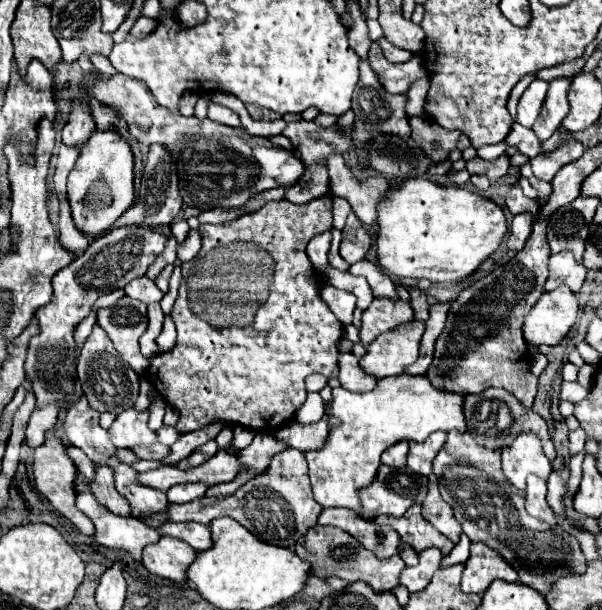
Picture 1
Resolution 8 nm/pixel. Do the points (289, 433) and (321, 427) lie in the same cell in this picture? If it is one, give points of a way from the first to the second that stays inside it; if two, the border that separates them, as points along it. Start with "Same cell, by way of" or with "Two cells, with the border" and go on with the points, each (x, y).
Same cell, by way of (306, 437)

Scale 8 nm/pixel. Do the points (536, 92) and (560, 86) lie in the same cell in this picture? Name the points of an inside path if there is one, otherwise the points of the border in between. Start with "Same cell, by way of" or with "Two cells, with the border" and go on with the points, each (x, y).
Two cells, with the border (532, 129), (536, 120), (540, 117), (540, 112), (549, 90), (549, 83)

